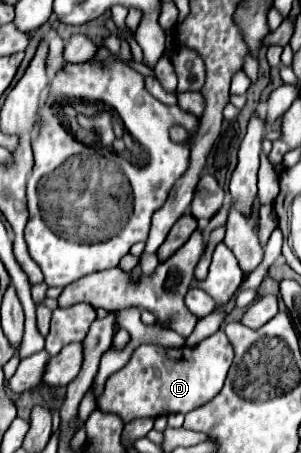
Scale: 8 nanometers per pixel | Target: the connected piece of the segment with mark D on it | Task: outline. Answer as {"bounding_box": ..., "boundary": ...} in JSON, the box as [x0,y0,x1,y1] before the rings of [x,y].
{"bounding_box":[96,331,234,423],"boundary":[[[216,331],[196,347],[168,349],[152,343],[142,343],[134,349],[130,361],[112,373],[104,385],[96,405],[104,413],[116,413],[124,423],[138,417],[160,417],[170,413],[188,413],[208,403],[224,385],[234,351],[224,331]]]}

